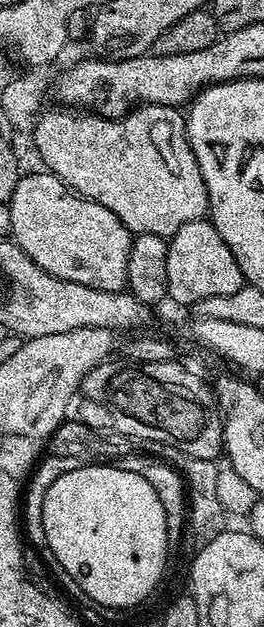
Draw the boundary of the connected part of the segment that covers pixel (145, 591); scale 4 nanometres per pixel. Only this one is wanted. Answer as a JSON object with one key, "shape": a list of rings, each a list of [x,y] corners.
{"shape":[[[110,462],[101,464],[82,464],[72,466],[68,474],[60,474],[52,486],[48,486],[48,494],[44,494],[44,510],[42,511],[42,521],[44,522],[44,534],[48,538],[48,546],[52,546],[52,554],[56,554],[56,562],[60,562],[62,572],[70,575],[74,579],[74,584],[91,600],[94,604],[99,604],[102,608],[134,608],[137,604],[142,604],[154,592],[154,587],[162,580],[162,571],[166,568],[166,519],[164,518],[164,506],[160,506],[160,498],[156,498],[156,490],[140,478],[140,474],[129,472],[125,466],[118,466]]]}

